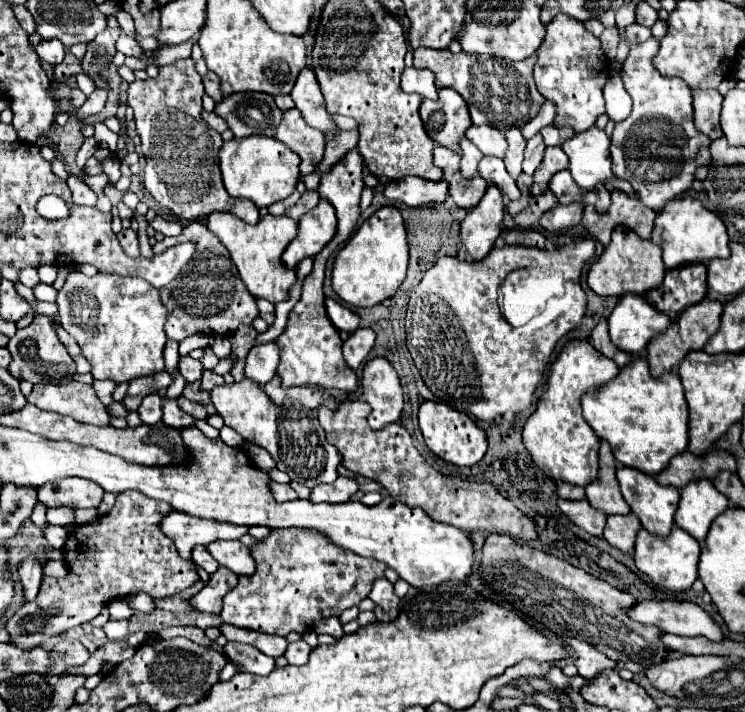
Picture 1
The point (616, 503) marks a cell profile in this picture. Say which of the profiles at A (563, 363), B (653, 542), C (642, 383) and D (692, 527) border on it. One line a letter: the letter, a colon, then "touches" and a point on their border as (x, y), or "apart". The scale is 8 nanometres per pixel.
A: touches (598, 465)
B: apart
C: touches (611, 450)
D: apart

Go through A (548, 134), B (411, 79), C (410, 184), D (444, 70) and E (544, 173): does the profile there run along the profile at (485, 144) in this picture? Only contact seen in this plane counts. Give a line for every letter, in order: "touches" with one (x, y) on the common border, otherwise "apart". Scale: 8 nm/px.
A: apart
B: apart
C: apart
D: touches (489, 124)
E: apart

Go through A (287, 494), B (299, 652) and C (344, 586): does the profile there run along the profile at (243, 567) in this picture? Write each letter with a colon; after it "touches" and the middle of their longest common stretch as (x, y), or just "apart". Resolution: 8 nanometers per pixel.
A: apart
B: apart
C: touches (254, 562)

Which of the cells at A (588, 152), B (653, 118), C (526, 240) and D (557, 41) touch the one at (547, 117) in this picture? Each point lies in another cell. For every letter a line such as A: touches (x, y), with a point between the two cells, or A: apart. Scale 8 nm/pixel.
A: apart
B: apart
C: apart
D: touches (555, 109)

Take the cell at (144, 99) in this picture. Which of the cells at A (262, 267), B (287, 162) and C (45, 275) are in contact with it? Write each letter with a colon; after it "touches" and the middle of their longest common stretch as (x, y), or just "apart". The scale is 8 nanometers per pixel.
A: touches (235, 215)
B: touches (224, 185)
C: apart

